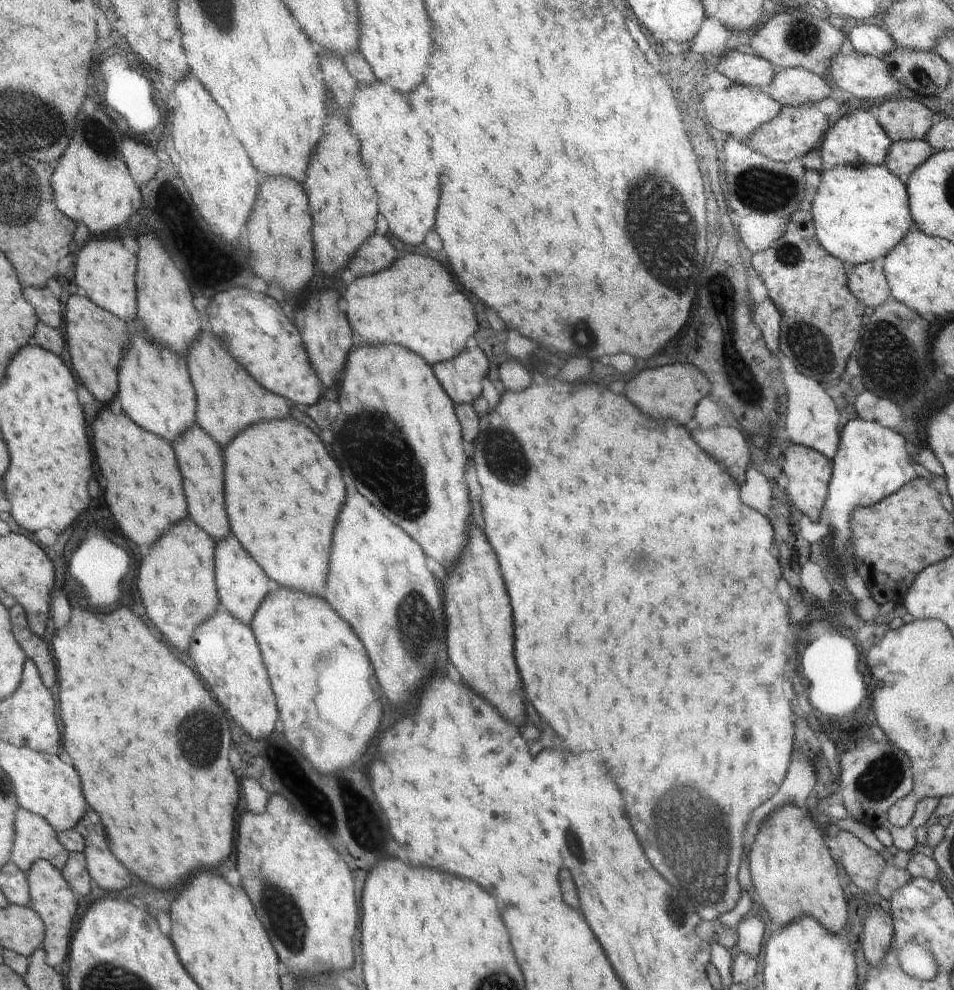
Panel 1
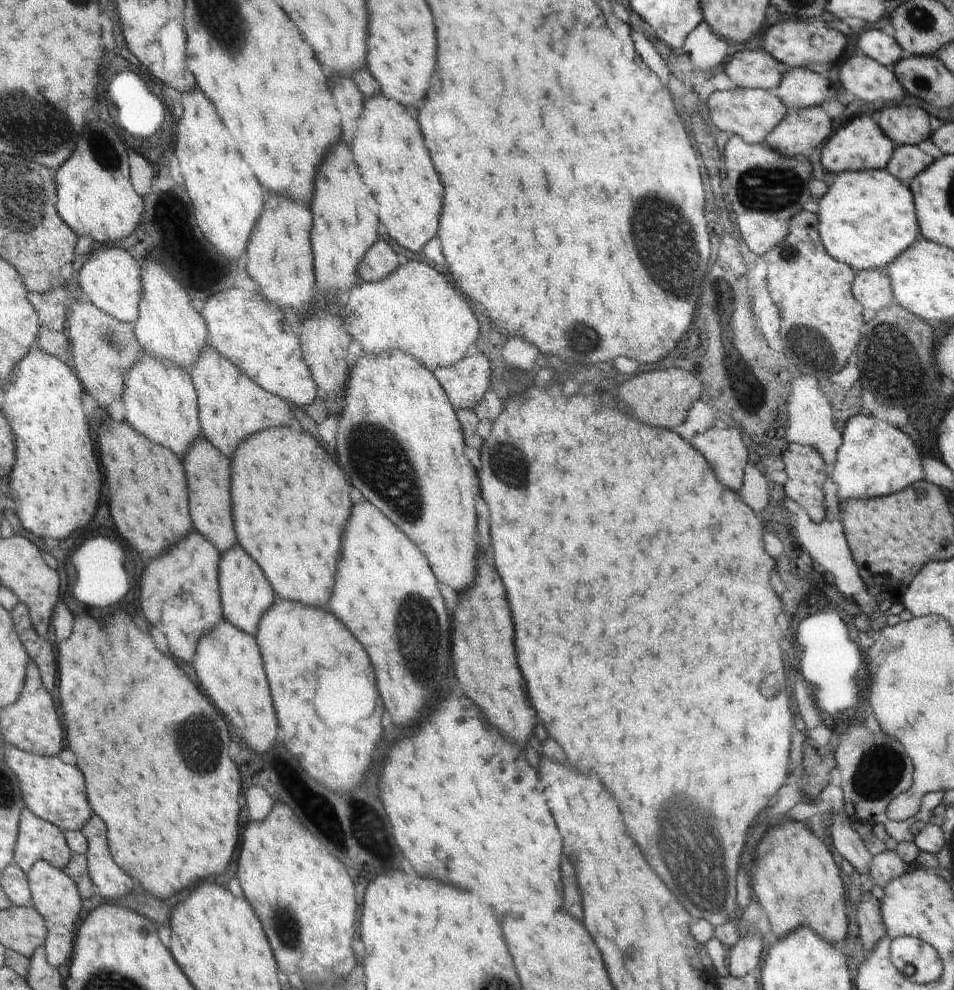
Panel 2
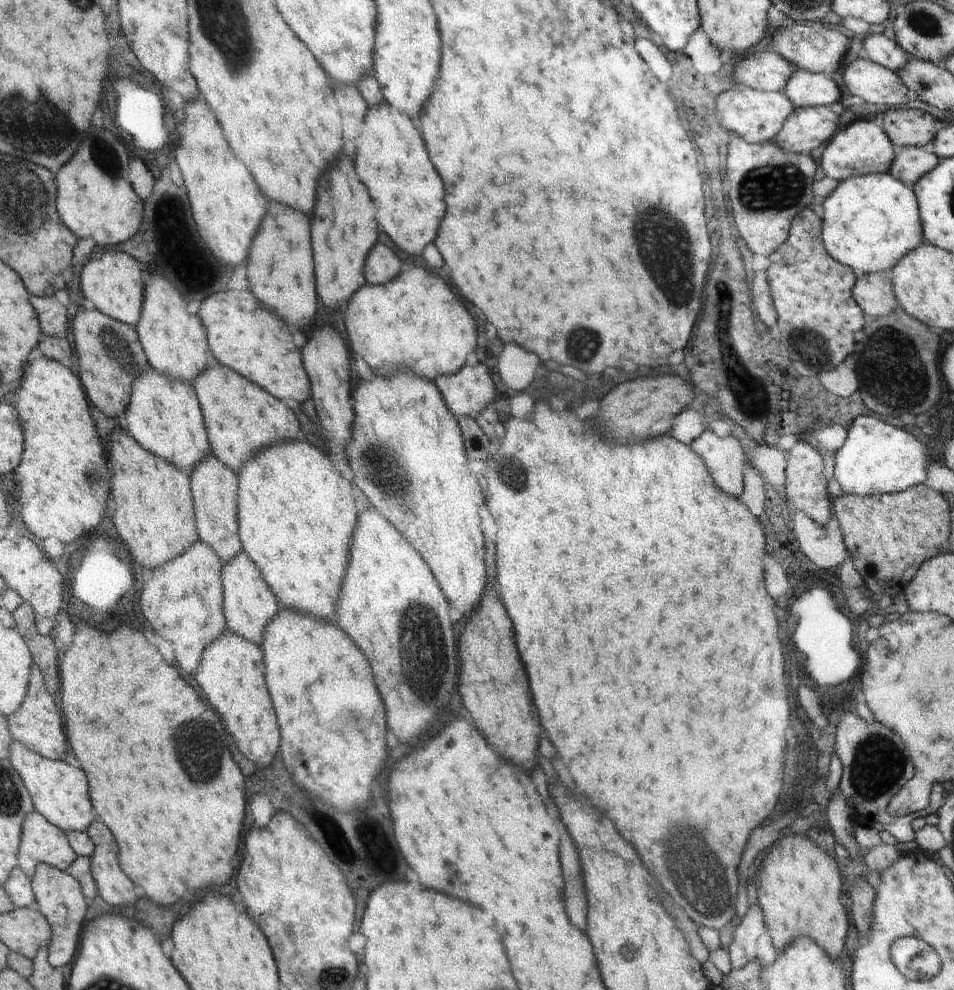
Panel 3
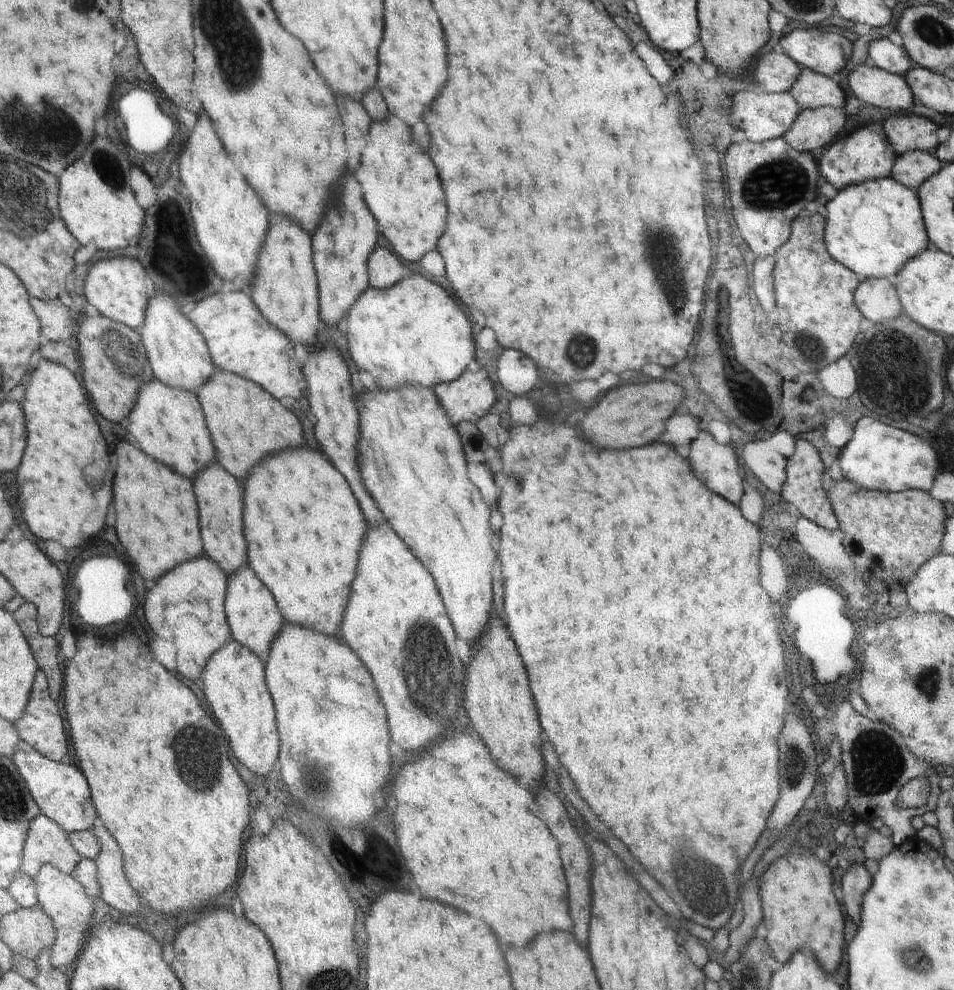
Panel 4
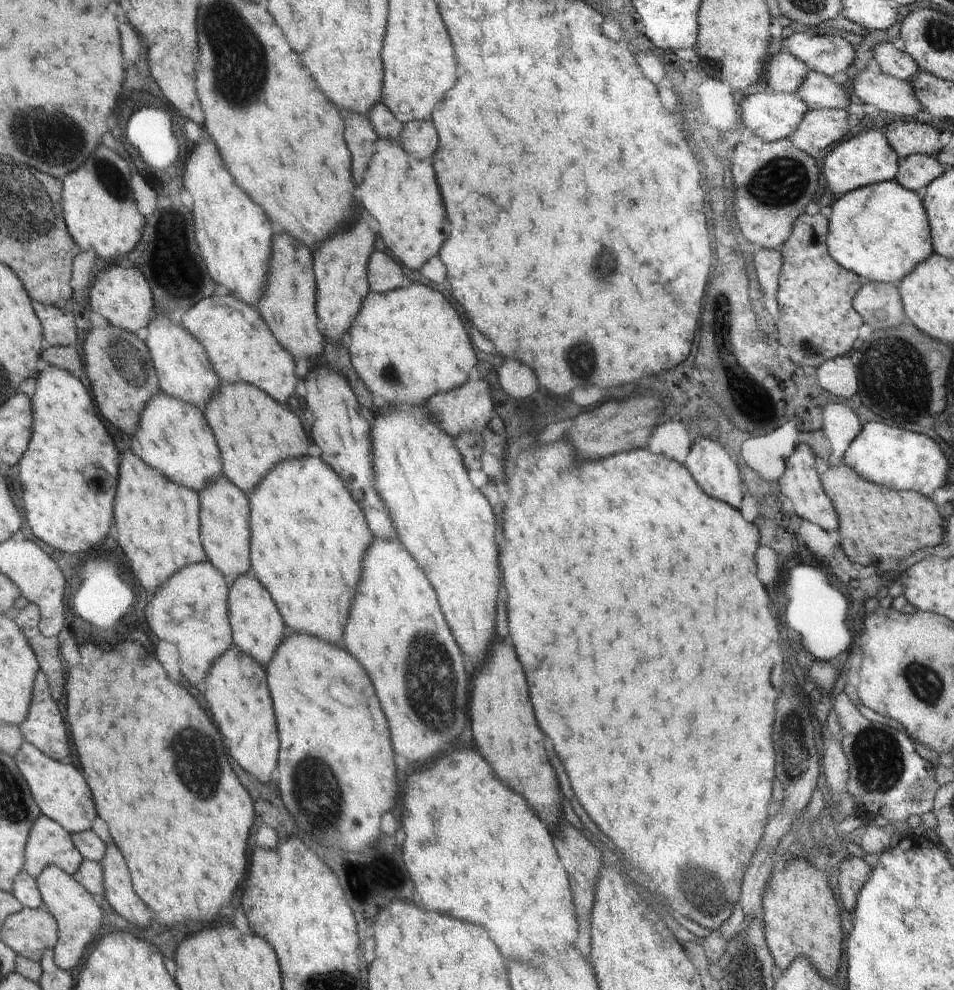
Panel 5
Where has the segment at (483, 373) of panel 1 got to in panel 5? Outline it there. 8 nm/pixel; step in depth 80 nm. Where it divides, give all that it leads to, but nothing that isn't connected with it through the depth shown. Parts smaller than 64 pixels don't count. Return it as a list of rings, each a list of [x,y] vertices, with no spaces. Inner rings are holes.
[[[469,380],[452,390],[432,395],[426,404],[426,410],[451,435],[459,435],[462,431],[481,432],[492,418],[492,398],[486,380]]]

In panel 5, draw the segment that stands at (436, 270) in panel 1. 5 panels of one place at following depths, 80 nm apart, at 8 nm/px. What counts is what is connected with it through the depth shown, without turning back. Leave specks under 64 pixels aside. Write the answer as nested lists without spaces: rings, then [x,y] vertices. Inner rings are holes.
[[[418,281],[390,292],[370,291],[348,334],[354,370],[374,398],[378,396],[378,404],[422,404],[432,395],[463,385],[478,360],[452,304]]]

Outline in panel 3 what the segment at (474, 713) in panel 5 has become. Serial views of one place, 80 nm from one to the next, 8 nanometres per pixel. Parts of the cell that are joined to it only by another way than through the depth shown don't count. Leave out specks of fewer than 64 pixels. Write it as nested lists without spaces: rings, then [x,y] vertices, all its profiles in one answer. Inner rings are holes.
[[[486,590],[486,600],[480,600],[478,610],[473,610],[472,614],[463,620],[462,652],[458,652],[458,656],[462,656],[462,676],[458,678],[460,680],[458,692],[462,692],[462,700],[466,700],[466,708],[474,716],[476,728],[482,734],[486,734],[484,737],[492,742],[495,751],[500,750],[498,753],[503,757],[508,754],[511,761],[516,758],[516,762],[532,766],[534,764],[534,752],[536,752],[536,746],[538,746],[538,736],[540,736],[540,720],[538,720],[536,706],[532,704],[528,676],[524,672],[522,662],[518,660],[520,656],[518,656],[518,650],[516,650],[516,644],[514,644],[512,622],[506,614],[506,608],[504,608],[504,604],[500,602],[500,598],[496,596],[494,590]]]

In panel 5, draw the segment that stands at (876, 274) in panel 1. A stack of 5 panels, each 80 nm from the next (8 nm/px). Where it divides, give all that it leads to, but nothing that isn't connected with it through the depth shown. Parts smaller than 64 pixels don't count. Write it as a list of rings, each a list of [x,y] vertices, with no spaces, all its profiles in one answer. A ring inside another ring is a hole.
[[[864,282],[853,306],[872,330],[897,327],[907,320],[904,301],[894,283]]]

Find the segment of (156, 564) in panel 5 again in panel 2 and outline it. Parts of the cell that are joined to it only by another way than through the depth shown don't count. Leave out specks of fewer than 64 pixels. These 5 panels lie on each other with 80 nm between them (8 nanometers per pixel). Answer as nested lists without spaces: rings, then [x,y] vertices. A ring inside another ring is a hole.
[[[106,422],[102,428],[102,436],[100,436],[100,446],[102,446],[102,462],[106,466],[108,472],[108,482],[110,488],[114,490],[114,516],[118,518],[118,526],[122,530],[122,534],[144,554],[148,552],[152,558],[160,556],[166,552],[166,548],[174,546],[176,542],[180,542],[188,532],[192,532],[194,528],[194,520],[192,520],[192,512],[190,512],[190,492],[188,492],[188,476],[186,476],[186,468],[182,464],[182,460],[176,456],[176,452],[172,452],[166,446],[154,444],[152,440],[148,440],[146,436],[142,436],[134,426],[130,426],[128,422]],[[104,454],[108,454],[104,458]],[[120,484],[120,486],[118,486]],[[166,498],[166,500],[164,500]],[[158,512],[158,514],[154,514]],[[150,514],[148,520],[144,520],[142,516]]]

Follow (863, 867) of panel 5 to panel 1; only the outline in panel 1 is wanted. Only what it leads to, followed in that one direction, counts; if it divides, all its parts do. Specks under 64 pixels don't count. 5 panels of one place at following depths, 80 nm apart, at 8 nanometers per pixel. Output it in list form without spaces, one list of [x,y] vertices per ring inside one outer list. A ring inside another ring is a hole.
[[[876,904],[866,912],[864,921],[864,954],[869,965],[878,968],[894,938],[893,920]]]

